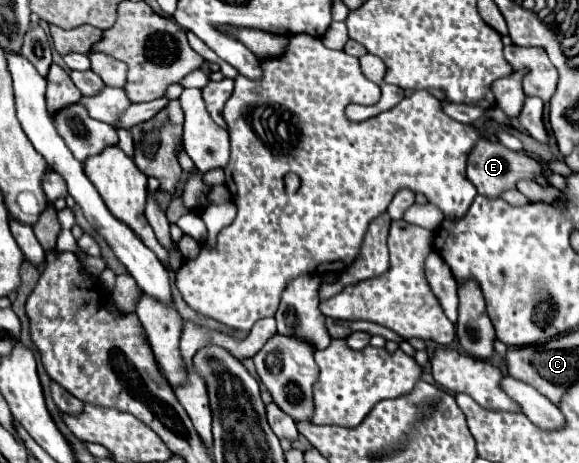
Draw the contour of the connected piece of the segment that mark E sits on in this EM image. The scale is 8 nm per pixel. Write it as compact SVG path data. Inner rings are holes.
M482 137L472 147L472 153L468 155L468 179L474 183L478 193L486 195L486 197L500 197L502 191L514 189L519 180L535 179L539 175L544 176L545 171L542 171L542 165L536 159L528 157L522 151L512 151L512 149L504 147L502 143L490 141L486 137Z

